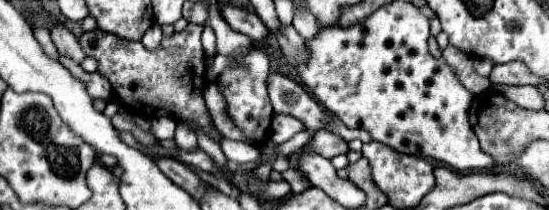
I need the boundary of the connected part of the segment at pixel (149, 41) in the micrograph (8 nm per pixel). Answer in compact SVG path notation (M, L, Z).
M152 25L152 27L142 35L142 39L140 39L140 43L142 43L146 49L150 49L150 51L158 49L158 47L160 47L160 41L162 41L162 29L160 29L158 25Z

